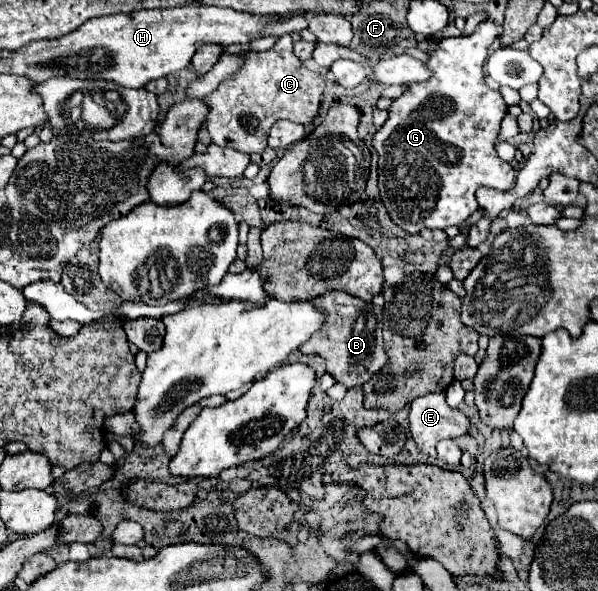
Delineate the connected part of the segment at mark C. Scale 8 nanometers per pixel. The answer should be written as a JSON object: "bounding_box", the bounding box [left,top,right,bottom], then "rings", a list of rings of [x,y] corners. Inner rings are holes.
{"bounding_box":[204,35,324,153],"rings":[[[290,35],[280,37],[275,45],[264,51],[246,51],[238,71],[226,77],[218,89],[204,97],[210,105],[206,129],[212,141],[220,147],[232,147],[244,153],[262,153],[270,127],[278,119],[308,125],[316,119],[320,95],[324,93],[324,79],[306,69],[292,53]]]}

